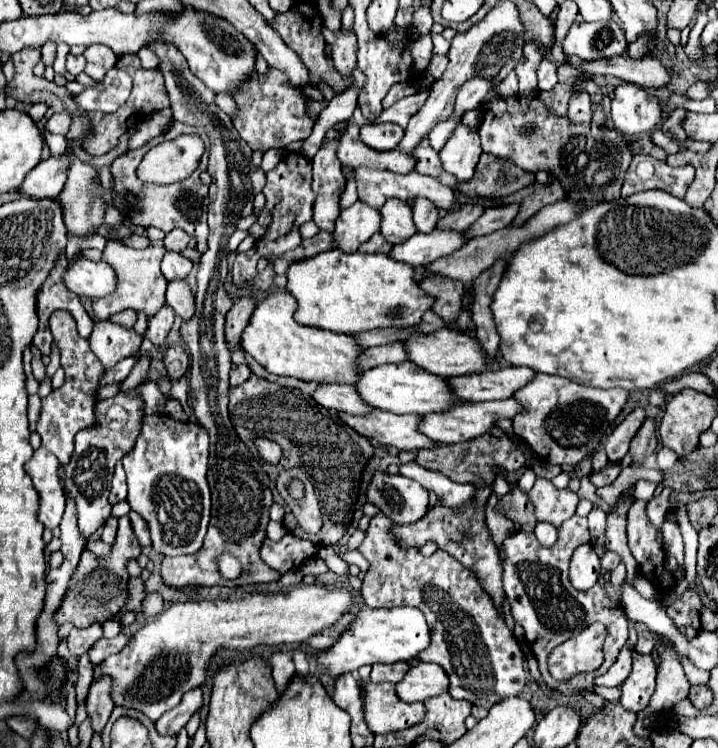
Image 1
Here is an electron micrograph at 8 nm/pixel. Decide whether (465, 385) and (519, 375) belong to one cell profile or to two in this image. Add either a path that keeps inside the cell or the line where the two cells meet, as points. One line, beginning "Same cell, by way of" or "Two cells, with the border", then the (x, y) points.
Same cell, by way of (475, 392), (497, 393)

